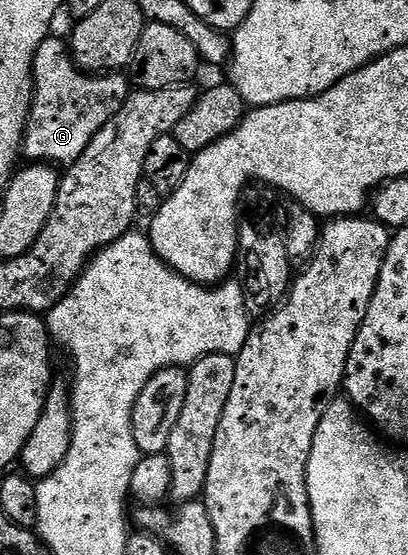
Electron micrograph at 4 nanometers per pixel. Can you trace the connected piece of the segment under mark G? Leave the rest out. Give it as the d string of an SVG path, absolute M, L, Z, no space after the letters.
M50 35L38 46L32 71L31 114L24 131L24 156L35 163L68 166L79 159L93 137L122 109L131 94L131 83L122 72L90 73L79 70L70 56L68 44Z

